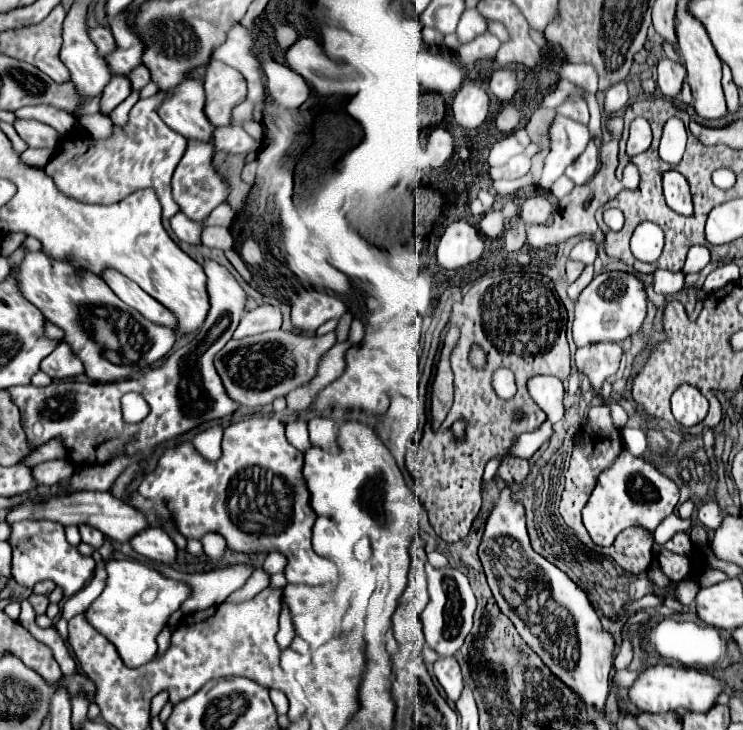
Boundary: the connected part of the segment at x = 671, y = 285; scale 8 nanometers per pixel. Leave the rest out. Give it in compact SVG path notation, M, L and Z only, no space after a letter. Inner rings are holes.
M662 269L654 271L653 288L659 294L666 294L666 291L678 293L682 289L692 289L690 285L686 285L685 274L682 271L672 273L672 271L662 271Z

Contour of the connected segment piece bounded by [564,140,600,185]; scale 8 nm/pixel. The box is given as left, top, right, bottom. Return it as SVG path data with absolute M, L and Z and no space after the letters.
M591 140L582 155L576 157L576 161L566 167L564 175L570 177L576 185L586 183L596 173L599 163L599 148Z

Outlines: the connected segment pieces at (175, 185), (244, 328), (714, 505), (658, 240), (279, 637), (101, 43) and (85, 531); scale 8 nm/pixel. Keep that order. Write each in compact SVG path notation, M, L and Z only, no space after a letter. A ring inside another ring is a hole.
M188 141L188 149L178 163L174 177L172 177L172 197L178 203L180 211L190 217L192 221L202 221L218 203L222 203L228 195L226 183L220 179L220 175L212 167L212 143L204 141Z
M260 305L248 313L242 315L234 337L246 337L246 335L256 335L264 331L276 331L282 325L282 313L274 305Z
M710 499L706 505L702 505L702 507L698 509L696 519L698 519L702 525L706 525L706 527L716 529L716 527L720 525L720 521L722 521L722 511L720 511L720 507L718 507L718 501L716 501L716 499Z
M642 221L630 239L630 251L636 259L652 263L656 261L662 253L665 236L662 229L652 223L652 221Z
M282 607L280 615L280 629L276 634L276 641L279 647L284 650L288 648L295 637L294 625L288 623L288 609Z
M108 27L92 29L92 39L96 39L96 45L100 47L100 51L104 51L104 53L116 51L116 39Z
M80 527L80 535L82 535L82 541L92 545L94 549L100 549L104 543L104 535L92 527Z

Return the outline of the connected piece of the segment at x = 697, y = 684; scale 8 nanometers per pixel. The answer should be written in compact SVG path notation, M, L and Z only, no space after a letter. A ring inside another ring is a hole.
M648 665L636 681L628 687L628 701L646 713L668 713L678 707L686 711L708 711L714 705L716 697L722 693L722 683L714 679L710 673L700 669L686 669L686 667L672 667L672 665Z

